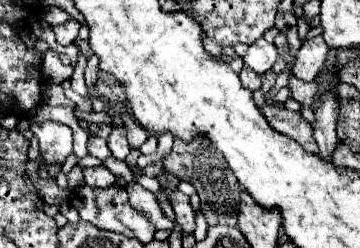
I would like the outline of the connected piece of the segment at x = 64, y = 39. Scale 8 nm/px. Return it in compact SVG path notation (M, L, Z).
M70 19L70 21L62 23L62 25L52 27L52 31L54 31L54 35L56 35L56 41L58 41L60 45L70 45L72 41L76 41L78 29L80 29L80 23L74 21L74 19Z

